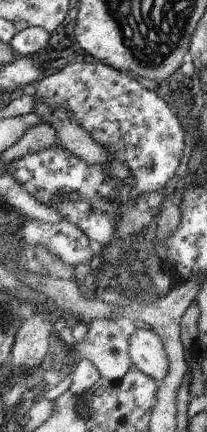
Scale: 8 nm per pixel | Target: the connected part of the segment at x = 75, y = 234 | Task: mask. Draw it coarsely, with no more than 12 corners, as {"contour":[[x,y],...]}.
{"contour":[[28,220],[18,234],[71,266],[95,265],[88,236],[67,220]]}

